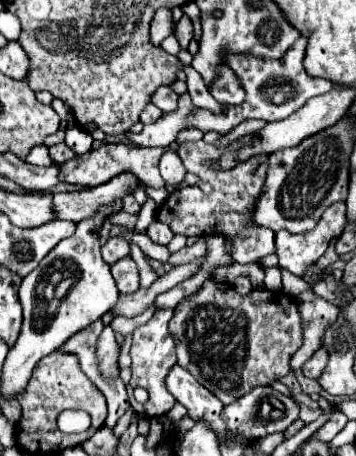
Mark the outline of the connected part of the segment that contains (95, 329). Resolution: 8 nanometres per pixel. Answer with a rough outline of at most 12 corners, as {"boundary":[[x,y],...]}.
{"boundary":[[102,321],[72,335],[62,351],[78,355],[82,371],[102,393],[124,389],[100,373],[96,345]]}

